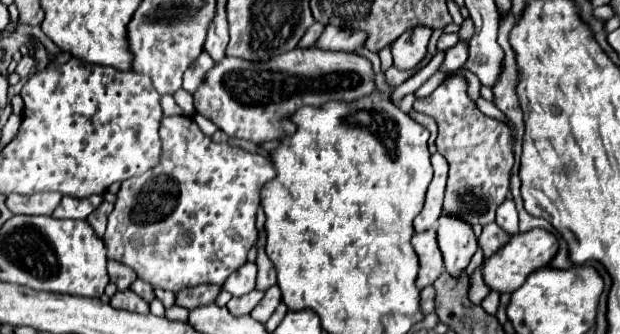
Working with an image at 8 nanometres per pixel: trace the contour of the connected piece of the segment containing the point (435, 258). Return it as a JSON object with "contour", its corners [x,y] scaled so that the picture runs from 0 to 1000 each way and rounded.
{"contour":[[[692,686],[685,698],[669,698],[666,746],[676,763],[676,823],[673,823],[673,859],[685,865],[689,853],[698,853],[705,829],[715,817],[715,769],[702,716],[702,686]]]}

